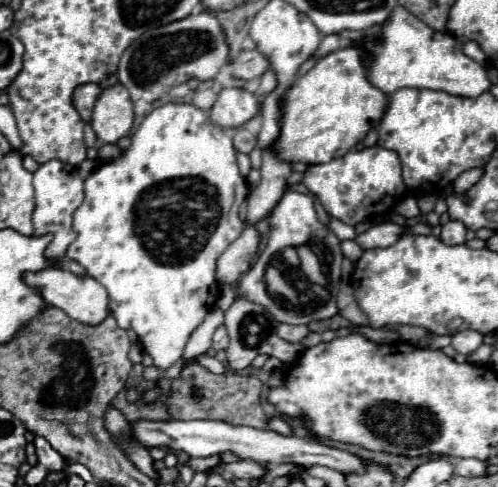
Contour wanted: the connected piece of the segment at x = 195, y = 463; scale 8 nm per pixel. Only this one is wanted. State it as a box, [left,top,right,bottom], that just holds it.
[187,455,221,471]

